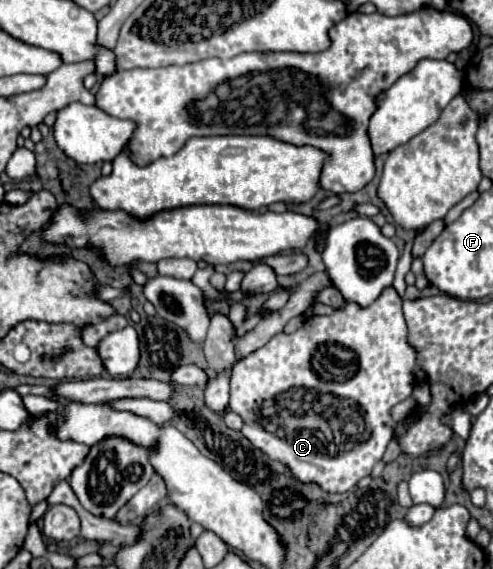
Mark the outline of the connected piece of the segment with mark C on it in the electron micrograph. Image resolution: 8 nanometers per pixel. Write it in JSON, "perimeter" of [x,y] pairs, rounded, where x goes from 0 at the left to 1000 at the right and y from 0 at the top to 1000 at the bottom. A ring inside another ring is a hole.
{"perimeter":[[[789,503],[789,506],[781,506],[781,513],[773,513],[773,520],[748,541],[732,541],[728,534],[700,534],[696,545],[680,545],[667,555],[631,555],[615,566],[615,573],[606,580],[598,580],[590,587],[566,583],[533,612],[481,633],[469,647],[469,721],[493,735],[489,763],[517,787],[538,794],[550,808],[570,808],[570,815],[578,815],[586,822],[586,830],[594,830],[598,844],[611,844],[615,851],[635,847],[655,865],[667,865],[667,868],[696,868],[696,865],[712,861],[732,840],[748,837],[757,819],[777,805],[777,794],[793,773],[793,752],[801,745],[789,728],[793,714],[830,699],[830,692],[838,685],[834,671],[838,671],[838,654],[842,654],[842,615],[826,601],[826,569],[822,569],[817,548],[813,548],[813,531],[817,527],[805,517],[805,510],[797,503]],[[663,752],[667,752],[667,780],[659,780],[659,773],[655,773],[655,763],[663,759]],[[684,759],[696,763],[696,784],[692,784],[692,777],[688,777],[688,784],[675,777]]]}

